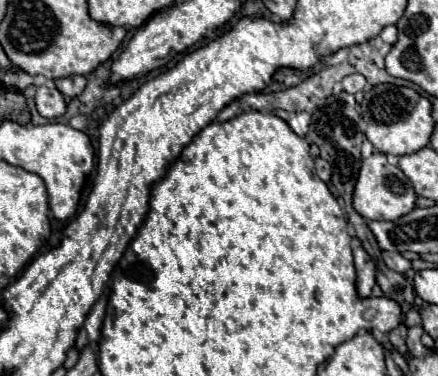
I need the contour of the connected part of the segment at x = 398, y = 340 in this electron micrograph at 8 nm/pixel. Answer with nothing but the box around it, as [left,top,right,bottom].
[389,324,408,357]

